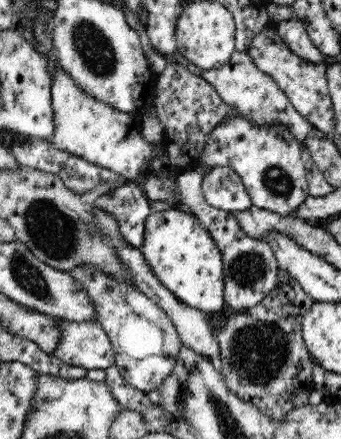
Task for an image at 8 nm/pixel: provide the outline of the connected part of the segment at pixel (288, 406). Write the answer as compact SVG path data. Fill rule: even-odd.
M279 269L277 285L269 295L252 309L237 311L217 333L221 353L214 365L224 376L228 388L279 422L292 409L307 405L309 393L314 390L311 380L314 360L301 335L302 317L314 302L295 278ZM280 289L287 289L283 297L279 297Z

